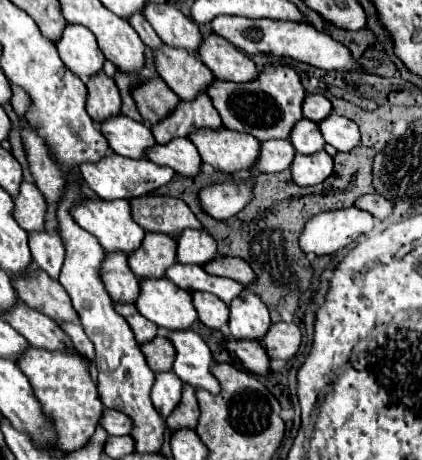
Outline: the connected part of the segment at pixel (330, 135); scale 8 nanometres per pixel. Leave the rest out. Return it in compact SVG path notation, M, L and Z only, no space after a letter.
M336 113L320 123L320 131L328 145L344 153L352 151L360 143L360 127L352 119L340 117Z

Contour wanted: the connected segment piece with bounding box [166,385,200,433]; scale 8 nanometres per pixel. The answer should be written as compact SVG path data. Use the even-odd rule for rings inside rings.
M184 385L184 395L176 407L176 411L172 411L172 415L166 419L168 429L174 433L178 429L196 429L200 419L200 411L198 411L198 401L196 401L196 393L192 391L192 387Z

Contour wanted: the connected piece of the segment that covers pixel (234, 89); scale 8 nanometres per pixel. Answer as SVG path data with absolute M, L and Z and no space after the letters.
M274 67L272 71L262 69L260 79L256 79L254 83L216 81L208 95L218 109L226 129L254 135L260 143L270 139L288 139L294 125L304 119L302 105L306 91L292 67Z

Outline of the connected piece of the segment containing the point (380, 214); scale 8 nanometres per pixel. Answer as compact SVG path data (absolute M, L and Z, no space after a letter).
M374 193L374 195L362 195L360 199L356 199L354 205L362 207L364 211L372 213L378 219L384 219L384 217L392 215L392 211L394 211L392 201L386 199L386 197L382 197L382 195L378 195L378 193Z

